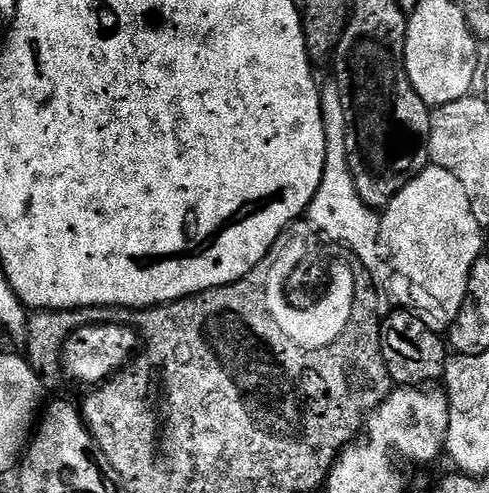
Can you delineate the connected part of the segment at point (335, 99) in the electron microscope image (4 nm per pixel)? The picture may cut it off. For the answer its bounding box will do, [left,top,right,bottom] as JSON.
[306,84,380,272]

